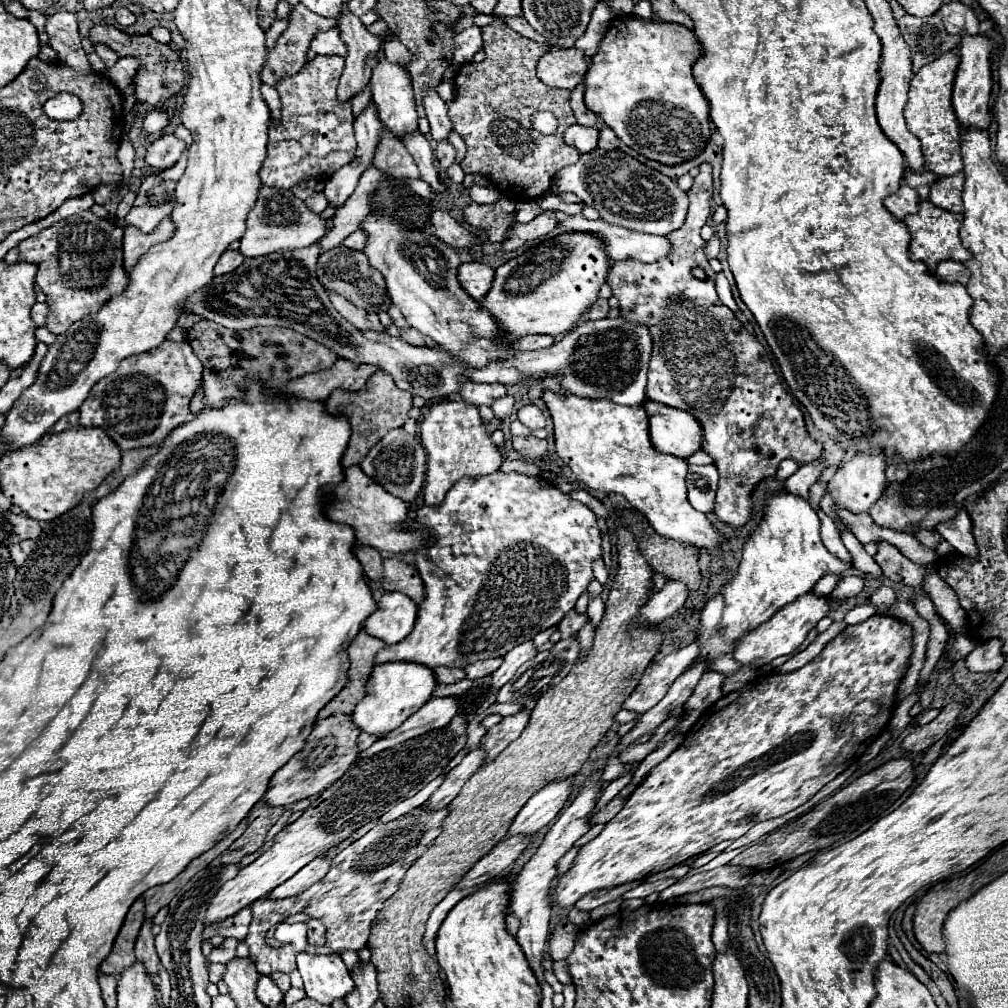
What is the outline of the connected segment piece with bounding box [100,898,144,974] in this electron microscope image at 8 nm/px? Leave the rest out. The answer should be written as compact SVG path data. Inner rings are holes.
M138 898L128 910L128 916L116 936L112 952L100 966L102 974L122 974L122 970L126 970L136 962L132 950L142 922L144 922L144 898Z

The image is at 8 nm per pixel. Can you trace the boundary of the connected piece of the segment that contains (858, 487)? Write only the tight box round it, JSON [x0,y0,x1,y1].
[828,450,886,514]

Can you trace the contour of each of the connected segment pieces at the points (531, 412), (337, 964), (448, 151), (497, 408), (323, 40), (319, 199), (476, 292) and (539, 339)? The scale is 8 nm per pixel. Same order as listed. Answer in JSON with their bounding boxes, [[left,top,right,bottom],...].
[[518,404,544,428],[296,952,354,1004],[434,140,456,170],[492,394,514,422],[308,28,346,58],[304,194,328,212],[458,262,494,300],[516,334,556,350]]

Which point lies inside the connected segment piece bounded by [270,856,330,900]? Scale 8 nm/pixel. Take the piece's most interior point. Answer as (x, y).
(314, 872)

